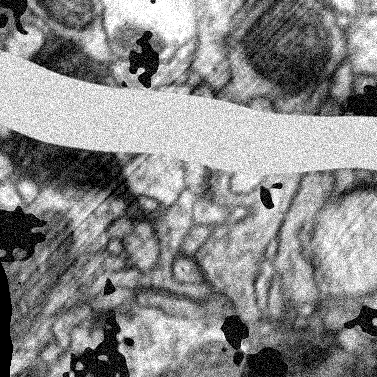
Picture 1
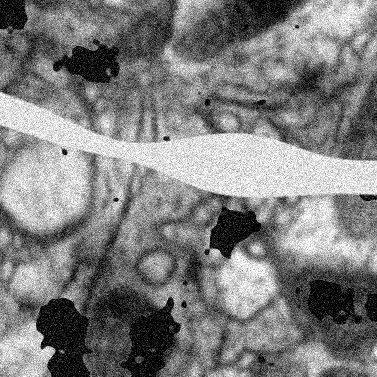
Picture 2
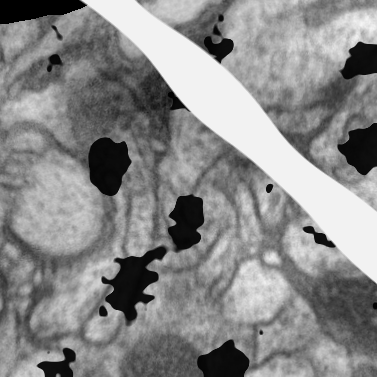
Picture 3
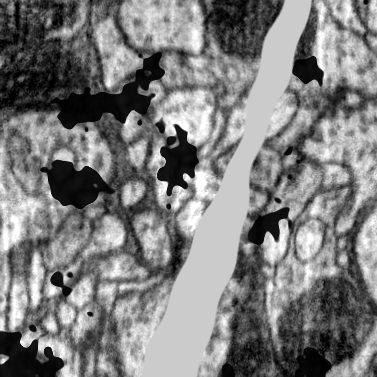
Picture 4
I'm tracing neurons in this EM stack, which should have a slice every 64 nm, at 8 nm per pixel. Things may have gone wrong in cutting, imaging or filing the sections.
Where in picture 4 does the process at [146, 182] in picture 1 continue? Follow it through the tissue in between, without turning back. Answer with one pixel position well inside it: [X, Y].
[185, 122]

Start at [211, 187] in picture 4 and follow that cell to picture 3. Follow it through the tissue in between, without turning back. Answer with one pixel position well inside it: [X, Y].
[208, 202]

